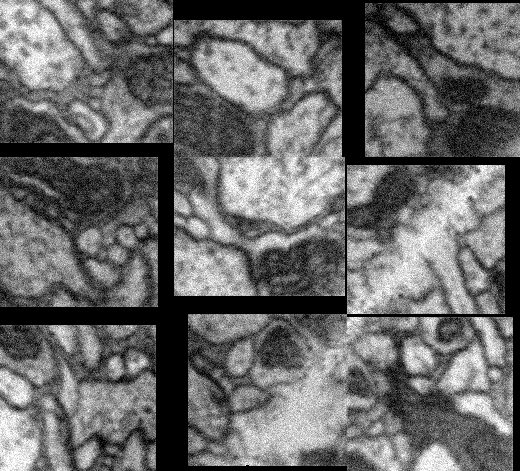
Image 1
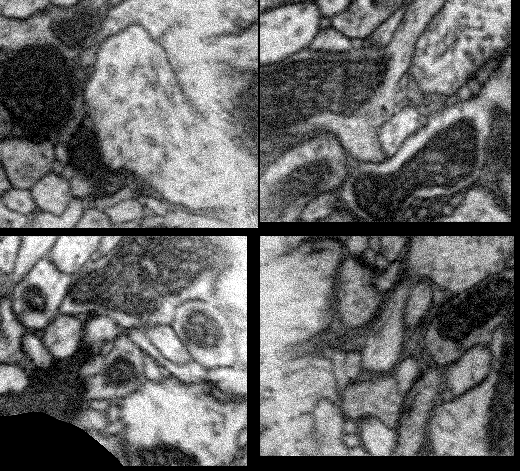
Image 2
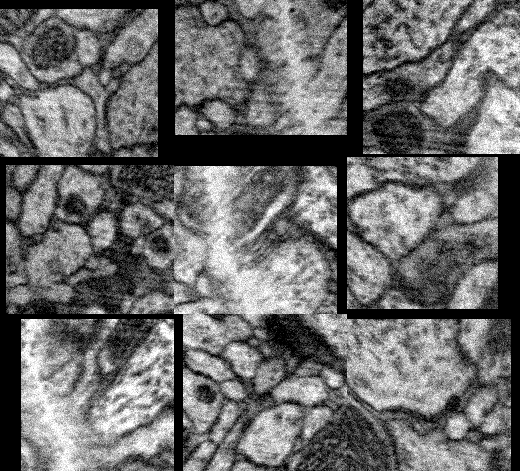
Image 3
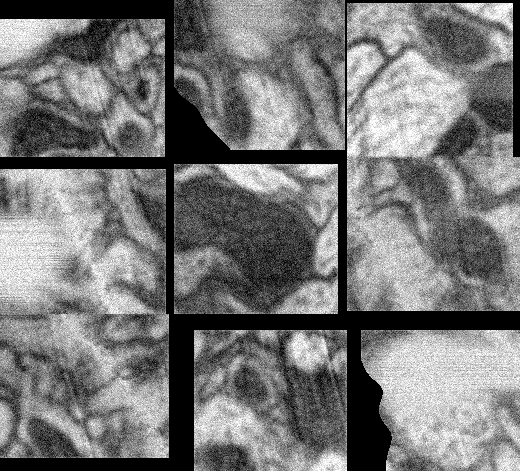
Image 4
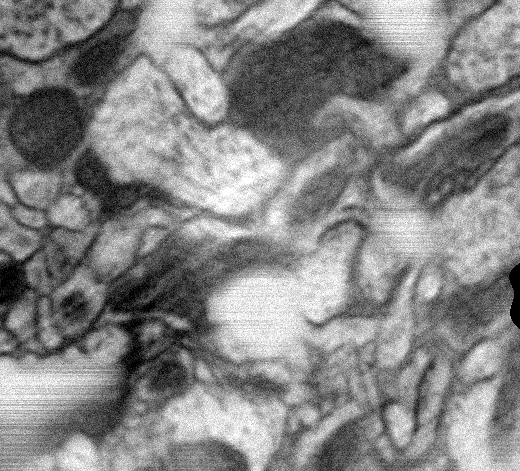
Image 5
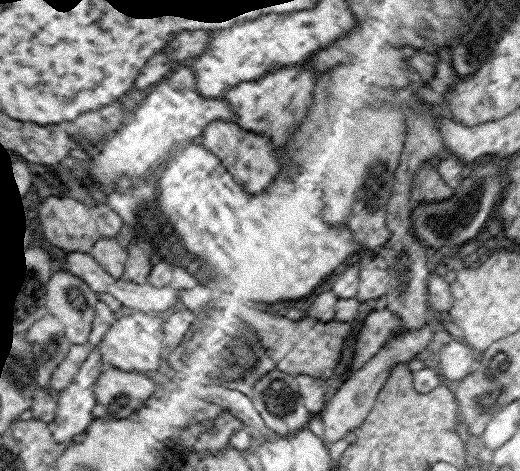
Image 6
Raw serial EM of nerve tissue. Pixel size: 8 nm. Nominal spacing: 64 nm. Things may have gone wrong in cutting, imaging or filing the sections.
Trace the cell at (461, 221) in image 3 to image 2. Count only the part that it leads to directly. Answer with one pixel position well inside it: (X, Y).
(327, 40)

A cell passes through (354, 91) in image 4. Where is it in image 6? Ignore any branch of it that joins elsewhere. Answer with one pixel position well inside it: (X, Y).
(248, 159)

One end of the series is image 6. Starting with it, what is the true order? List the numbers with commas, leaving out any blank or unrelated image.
6, 3, 1, 2, 5, 4

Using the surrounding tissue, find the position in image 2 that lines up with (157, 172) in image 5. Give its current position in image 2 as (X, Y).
(146, 159)

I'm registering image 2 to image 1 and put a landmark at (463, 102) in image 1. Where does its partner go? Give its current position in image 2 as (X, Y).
(63, 44)

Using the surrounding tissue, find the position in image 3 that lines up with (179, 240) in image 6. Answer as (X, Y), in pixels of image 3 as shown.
(324, 345)

